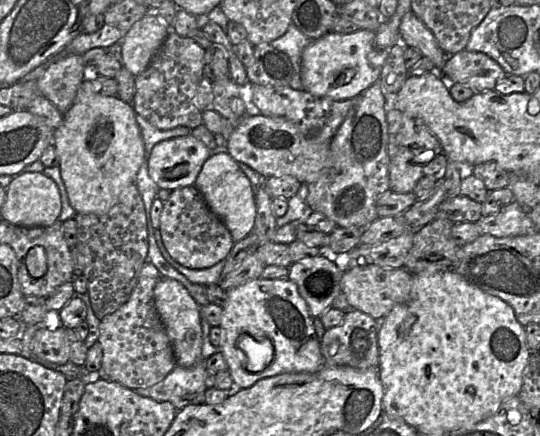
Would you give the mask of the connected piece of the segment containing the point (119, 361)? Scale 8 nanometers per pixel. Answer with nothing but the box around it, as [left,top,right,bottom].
[97,261,175,390]

